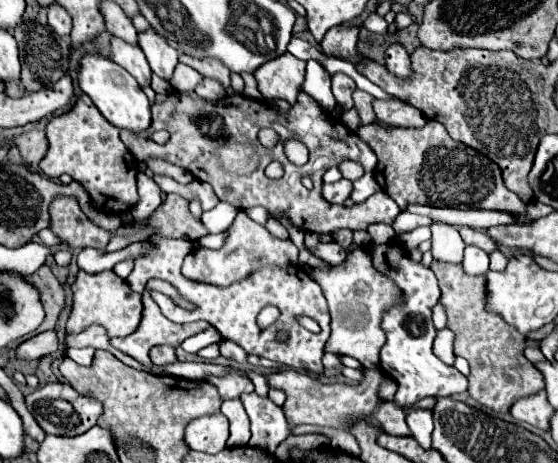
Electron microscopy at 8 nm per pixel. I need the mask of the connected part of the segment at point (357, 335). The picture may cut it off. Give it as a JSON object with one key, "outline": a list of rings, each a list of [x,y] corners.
{"outline":[[[348,247],[346,261],[340,265],[312,267],[314,281],[322,287],[324,297],[330,303],[332,313],[332,335],[326,343],[328,353],[350,355],[358,359],[364,367],[378,367],[378,353],[384,345],[384,331],[380,327],[382,313],[402,299],[402,293],[396,291],[396,285],[386,277],[374,271],[370,257],[362,247]]]}

